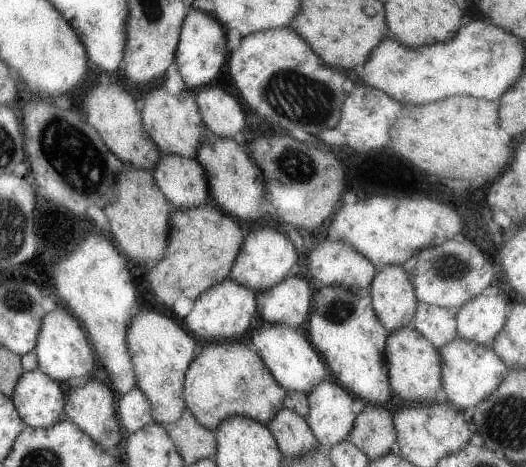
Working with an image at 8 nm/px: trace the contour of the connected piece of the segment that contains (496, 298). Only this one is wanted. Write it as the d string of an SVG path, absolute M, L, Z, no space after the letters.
M485 291L454 310L458 337L490 346L506 324L510 310L502 295Z

